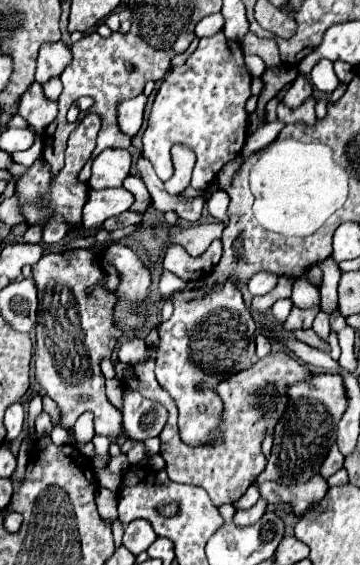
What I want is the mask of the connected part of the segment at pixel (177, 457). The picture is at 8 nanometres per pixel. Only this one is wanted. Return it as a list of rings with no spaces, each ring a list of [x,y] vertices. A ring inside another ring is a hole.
[[[154,351],[152,357],[142,363],[142,365],[132,365],[134,373],[138,375],[138,381],[128,381],[126,385],[130,389],[140,391],[144,397],[154,399],[162,403],[168,409],[168,420],[160,433],[161,441],[160,455],[166,461],[166,473],[172,481],[176,483],[190,483],[204,487],[212,499],[212,503],[224,505],[224,503],[234,503],[238,501],[246,489],[256,481],[256,477],[264,471],[266,467],[266,457],[262,455],[262,441],[266,435],[274,433],[276,423],[280,421],[286,405],[288,405],[288,387],[298,381],[308,381],[312,379],[312,373],[308,367],[300,365],[294,355],[286,351],[272,353],[260,361],[256,361],[252,367],[246,371],[240,371],[226,381],[222,381],[216,391],[220,393],[224,401],[224,411],[226,411],[226,437],[212,447],[192,447],[186,445],[180,439],[178,433],[178,409],[172,401],[172,397],[158,385],[154,377]],[[268,371],[268,373],[264,373]],[[246,373],[246,377],[244,377]]]

